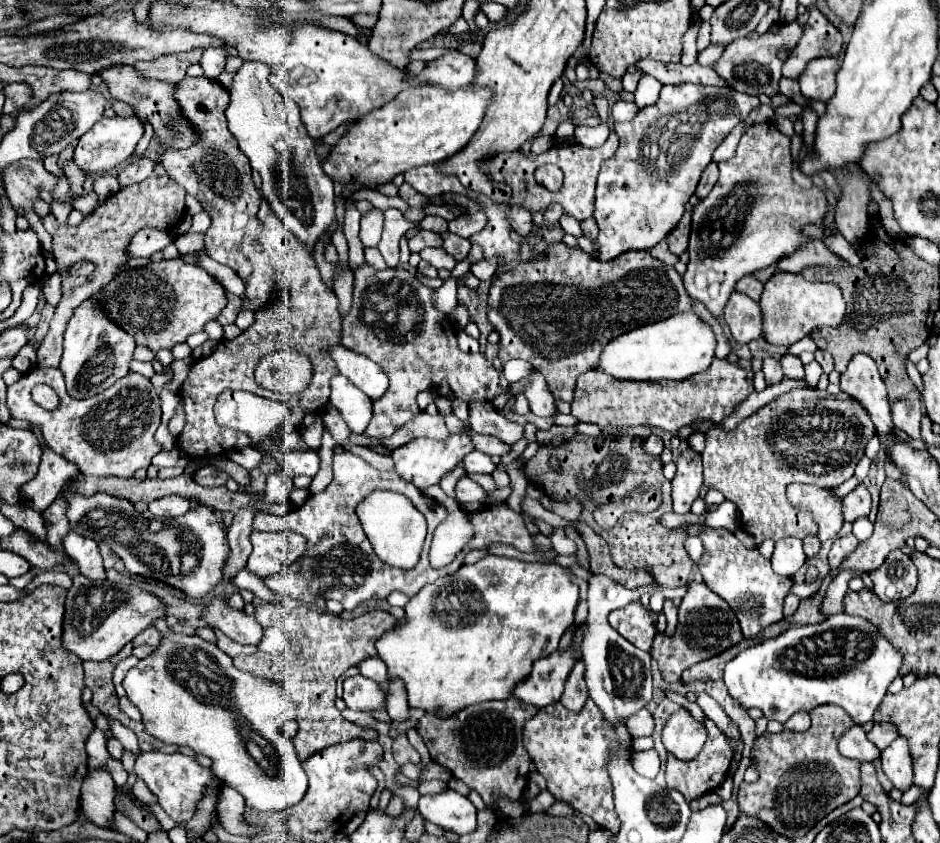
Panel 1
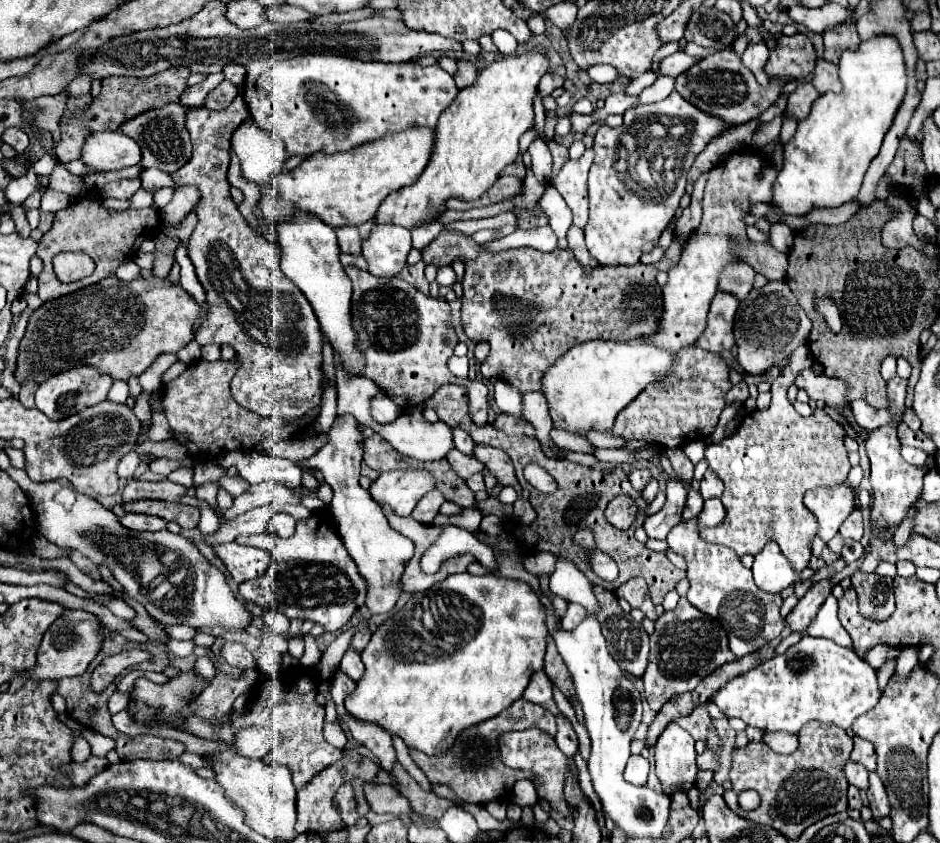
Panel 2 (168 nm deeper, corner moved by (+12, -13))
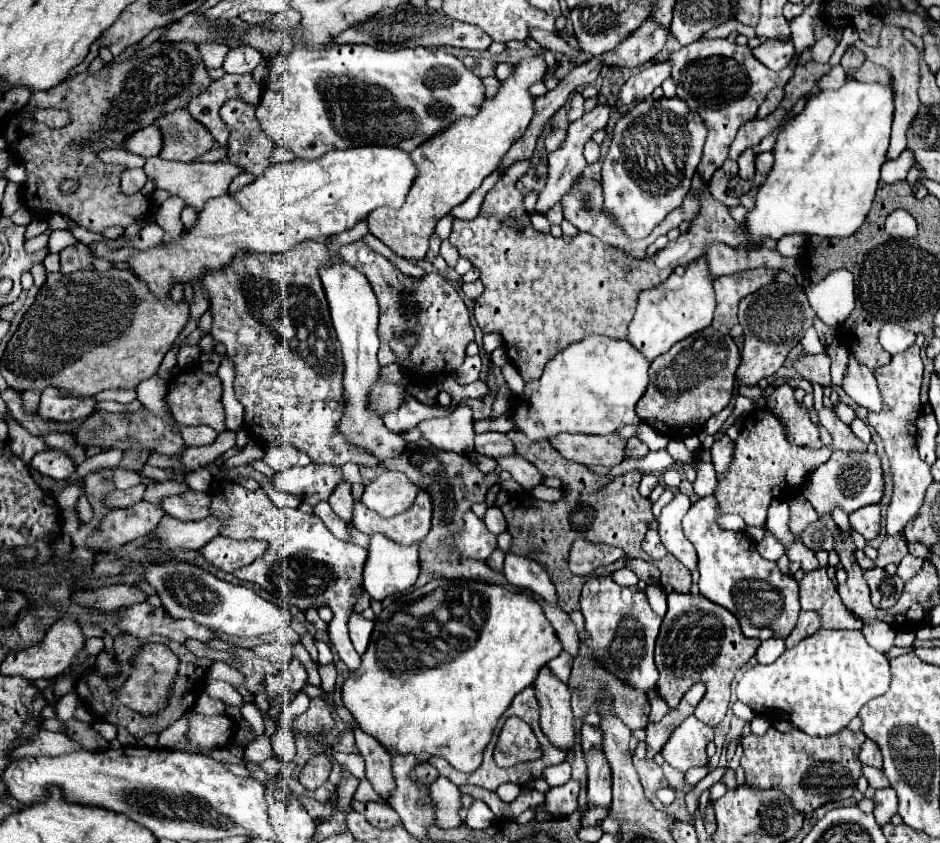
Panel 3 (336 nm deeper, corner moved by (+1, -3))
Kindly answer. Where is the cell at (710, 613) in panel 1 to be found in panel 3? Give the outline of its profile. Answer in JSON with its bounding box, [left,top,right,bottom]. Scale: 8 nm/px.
[656,595,760,727]

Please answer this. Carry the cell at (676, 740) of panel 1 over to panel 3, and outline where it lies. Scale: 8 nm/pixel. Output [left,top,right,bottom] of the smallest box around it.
[662,715,712,773]

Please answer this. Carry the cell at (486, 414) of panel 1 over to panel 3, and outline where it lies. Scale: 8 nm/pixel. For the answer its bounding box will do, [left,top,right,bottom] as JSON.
[498,455,542,489]

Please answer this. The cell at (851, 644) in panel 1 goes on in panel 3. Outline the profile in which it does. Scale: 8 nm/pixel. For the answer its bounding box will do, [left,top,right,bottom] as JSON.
[736,629,890,737]

